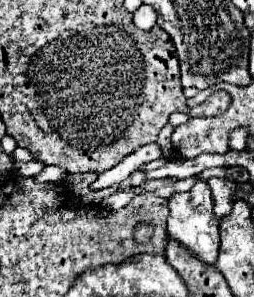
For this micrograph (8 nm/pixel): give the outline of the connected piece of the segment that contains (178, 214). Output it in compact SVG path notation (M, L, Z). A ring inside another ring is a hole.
M197 183L191 191L173 193L169 197L169 211L171 213L167 219L167 231L169 231L169 237L175 239L187 251L191 251L191 255L195 255L195 259L199 259L201 263L207 263L207 265L215 265L217 253L219 253L219 221L215 217L215 223L211 223L213 221L211 191L207 189L207 185L203 191L201 185L205 185L205 183Z

